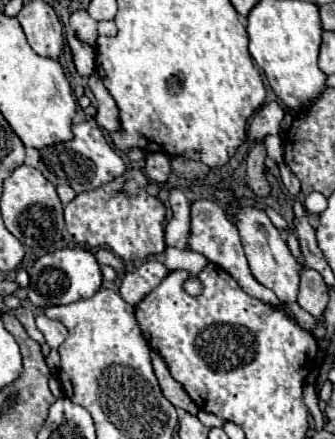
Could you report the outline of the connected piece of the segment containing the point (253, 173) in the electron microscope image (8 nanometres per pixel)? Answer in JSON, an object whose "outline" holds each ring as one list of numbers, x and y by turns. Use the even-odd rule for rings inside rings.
{"outline":[[262,143,252,145,248,159,246,159,246,185,258,195,258,197,268,197,270,195,270,183,264,177,264,159,266,159,266,147]]}

